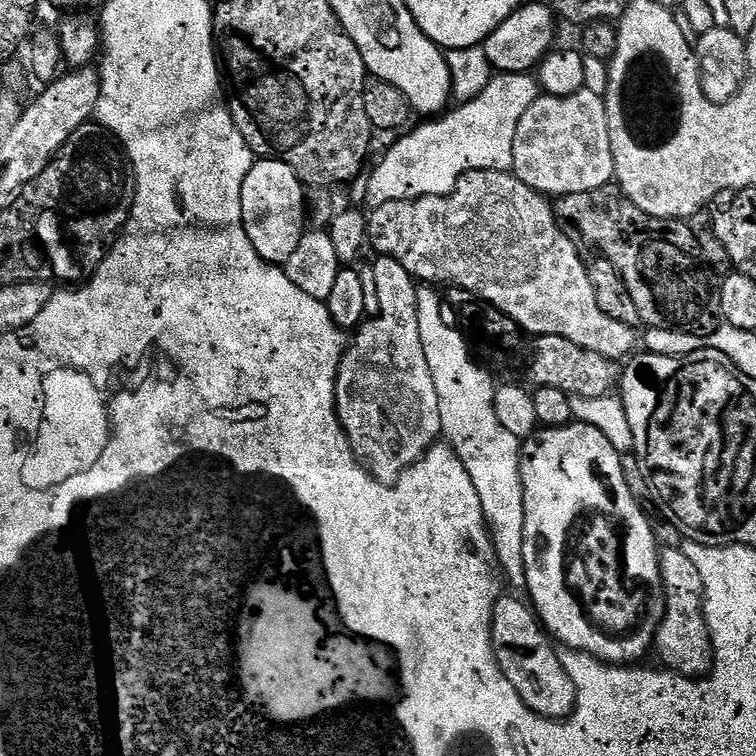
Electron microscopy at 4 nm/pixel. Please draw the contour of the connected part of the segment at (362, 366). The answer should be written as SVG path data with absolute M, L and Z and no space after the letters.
M377 255L376 261L371 261L371 267L374 270L375 285L378 286L378 299L381 312L372 319L365 319L358 328L355 329L354 335L351 337L350 346L345 347L344 355L340 370L336 375L336 413L340 419L341 426L344 427L346 438L350 442L352 452L356 459L372 473L375 480L381 480L384 484L395 484L399 476L408 469L412 468L425 456L429 448L433 447L441 439L442 436L442 414L438 410L438 390L434 390L434 378L430 374L430 366L426 363L426 350L422 350L422 334L420 333L420 323L418 322L418 294L416 289L418 281L415 276L411 276L406 270L406 266L402 266L402 262L398 262L389 256Z

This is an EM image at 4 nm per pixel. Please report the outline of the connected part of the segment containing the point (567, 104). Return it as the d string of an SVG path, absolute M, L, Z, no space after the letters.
M587 86L569 96L541 94L522 114L518 130L514 130L514 162L511 171L522 183L545 198L559 198L607 188L616 175L614 150L610 146L610 122L606 118L604 97Z

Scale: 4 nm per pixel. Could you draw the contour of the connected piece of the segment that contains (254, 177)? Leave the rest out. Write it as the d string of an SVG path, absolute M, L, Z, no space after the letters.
M260 158L253 163L250 174L246 174L246 182L242 182L242 223L254 250L258 250L268 264L283 266L290 254L298 250L298 242L302 242L306 231L306 188L289 164L271 158Z

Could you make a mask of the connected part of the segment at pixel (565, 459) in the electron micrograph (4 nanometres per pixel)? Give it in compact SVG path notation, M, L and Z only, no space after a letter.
M571 422L560 428L541 427L535 434L525 439L520 454L520 473L522 474L522 490L524 491L524 577L526 589L532 595L531 607L540 618L540 623L557 641L561 640L568 650L585 652L613 666L632 666L643 658L647 652L653 651L656 632L664 617L664 579L660 573L661 549L656 548L656 536L652 533L652 524L646 513L640 509L641 501L630 490L626 482L626 474L622 470L622 456L602 434L592 425Z

